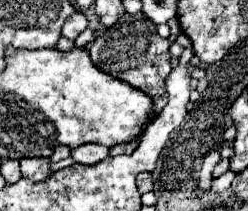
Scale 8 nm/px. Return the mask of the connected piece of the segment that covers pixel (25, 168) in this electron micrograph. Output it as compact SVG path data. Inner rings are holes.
M38 157L38 159L20 159L22 165L22 177L30 181L46 181L52 177L50 169L50 159L48 157Z

